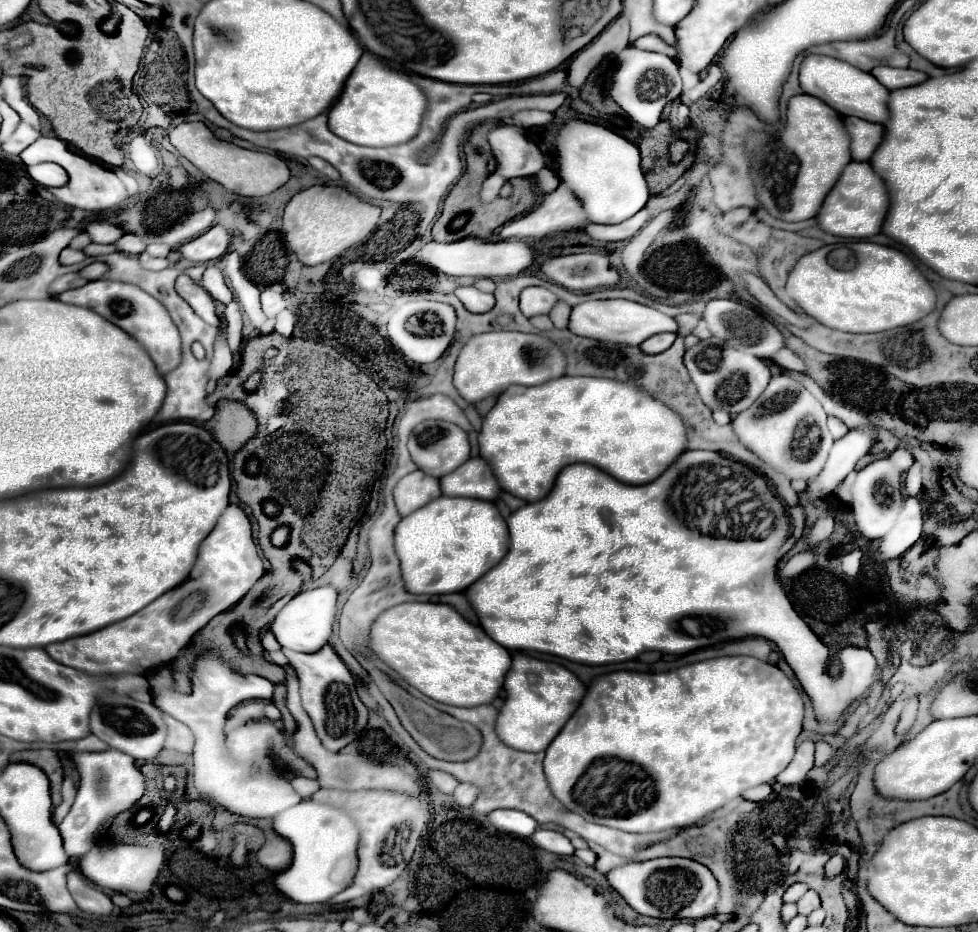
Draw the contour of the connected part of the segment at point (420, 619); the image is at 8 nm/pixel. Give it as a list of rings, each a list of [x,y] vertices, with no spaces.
[[[404,602],[392,606],[374,620],[368,640],[370,650],[400,678],[424,696],[450,706],[490,704],[512,664],[506,648],[490,640],[484,630],[468,624],[448,604]]]

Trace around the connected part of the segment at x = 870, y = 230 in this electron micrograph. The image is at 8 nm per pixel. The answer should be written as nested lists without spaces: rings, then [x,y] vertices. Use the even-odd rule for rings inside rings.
[[[850,162],[842,170],[834,188],[824,198],[816,214],[816,220],[818,220],[818,226],[828,234],[834,234],[840,238],[870,238],[880,232],[882,216],[886,216],[886,204],[888,204],[886,186],[882,184],[882,180],[878,180],[878,176],[874,176],[874,170],[870,168],[870,164]]]

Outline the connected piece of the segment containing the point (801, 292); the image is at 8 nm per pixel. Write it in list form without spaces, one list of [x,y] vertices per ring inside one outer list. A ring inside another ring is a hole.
[[[862,240],[846,246],[856,256],[856,266],[850,270],[832,268],[826,256],[834,246],[822,246],[804,254],[788,272],[786,292],[810,318],[840,332],[884,332],[912,324],[934,310],[936,292],[904,252]]]

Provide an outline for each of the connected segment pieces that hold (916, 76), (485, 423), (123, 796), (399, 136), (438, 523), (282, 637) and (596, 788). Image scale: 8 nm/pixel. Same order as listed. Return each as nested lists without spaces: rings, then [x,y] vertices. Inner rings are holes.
[[[876,66],[872,70],[874,78],[884,84],[888,90],[896,90],[896,88],[906,88],[906,86],[914,86],[924,82],[928,76],[924,72],[918,70],[902,70],[902,68],[892,68],[892,66]]]
[[[560,376],[540,386],[510,386],[504,390],[494,408],[484,416],[478,436],[480,456],[490,464],[502,490],[526,502],[542,500],[550,492],[558,472],[566,464],[586,462],[608,472],[624,484],[646,484],[658,478],[686,446],[686,428],[680,416],[638,388],[608,378],[574,378]]]
[[[120,750],[80,752],[72,756],[72,762],[80,774],[78,794],[68,816],[62,820],[58,830],[62,834],[64,850],[68,858],[80,858],[92,848],[92,842],[106,820],[132,808],[142,798],[146,784],[142,772],[134,766],[134,758]]]
[[[366,50],[350,74],[340,100],[328,114],[328,128],[336,136],[360,146],[396,146],[412,140],[418,134],[424,112],[424,92],[404,74],[384,66],[378,56]]]
[[[440,496],[402,518],[394,530],[404,586],[412,594],[448,594],[466,590],[506,556],[506,522],[488,500]]]
[[[322,586],[296,594],[272,620],[270,630],[282,648],[296,652],[318,652],[330,638],[338,592],[332,586]]]
[[[720,656],[720,658],[710,658],[710,660],[702,660],[702,662],[694,662],[694,664],[686,664],[686,666],[680,666],[680,668],[674,668],[674,670],[668,670],[668,672],[656,672],[656,674],[652,674],[652,672],[632,672],[632,670],[616,670],[616,672],[608,672],[608,674],[600,674],[600,676],[596,676],[592,682],[590,682],[590,686],[588,686],[588,692],[586,692],[586,696],[582,698],[582,702],[580,702],[580,706],[578,706],[578,710],[574,712],[574,716],[566,722],[566,726],[558,732],[558,736],[552,740],[552,744],[546,748],[546,758],[544,758],[544,774],[546,774],[546,780],[548,780],[548,784],[552,786],[552,794],[558,798],[558,800],[562,800],[562,804],[568,808],[568,810],[572,810],[572,812],[576,812],[576,814],[580,814],[582,818],[586,818],[588,822],[596,822],[596,824],[604,824],[604,826],[610,826],[610,828],[618,828],[618,830],[624,830],[624,832],[660,832],[660,830],[664,830],[664,828],[674,828],[674,826],[664,826],[664,824],[696,824],[698,820],[702,820],[704,816],[708,816],[710,812],[714,812],[714,810],[718,810],[720,806],[724,806],[726,802],[730,802],[730,800],[734,800],[736,796],[740,796],[740,792],[742,790],[746,790],[746,788],[754,788],[754,786],[758,786],[758,784],[770,784],[770,782],[774,782],[776,780],[776,776],[790,764],[790,760],[792,760],[792,756],[794,756],[794,750],[796,750],[796,738],[798,738],[798,734],[802,732],[802,718],[804,718],[804,702],[802,702],[802,696],[800,696],[800,692],[796,690],[796,686],[794,686],[794,682],[778,668],[778,666],[772,666],[772,664],[766,664],[766,662],[762,662],[762,660],[758,660],[758,658],[752,658],[752,656]],[[606,790],[610,790],[610,794],[614,792],[614,790],[618,790],[618,792],[614,792],[614,794],[634,794],[634,796],[608,796],[608,792]],[[646,790],[650,790],[652,792],[652,800],[646,804]]]

